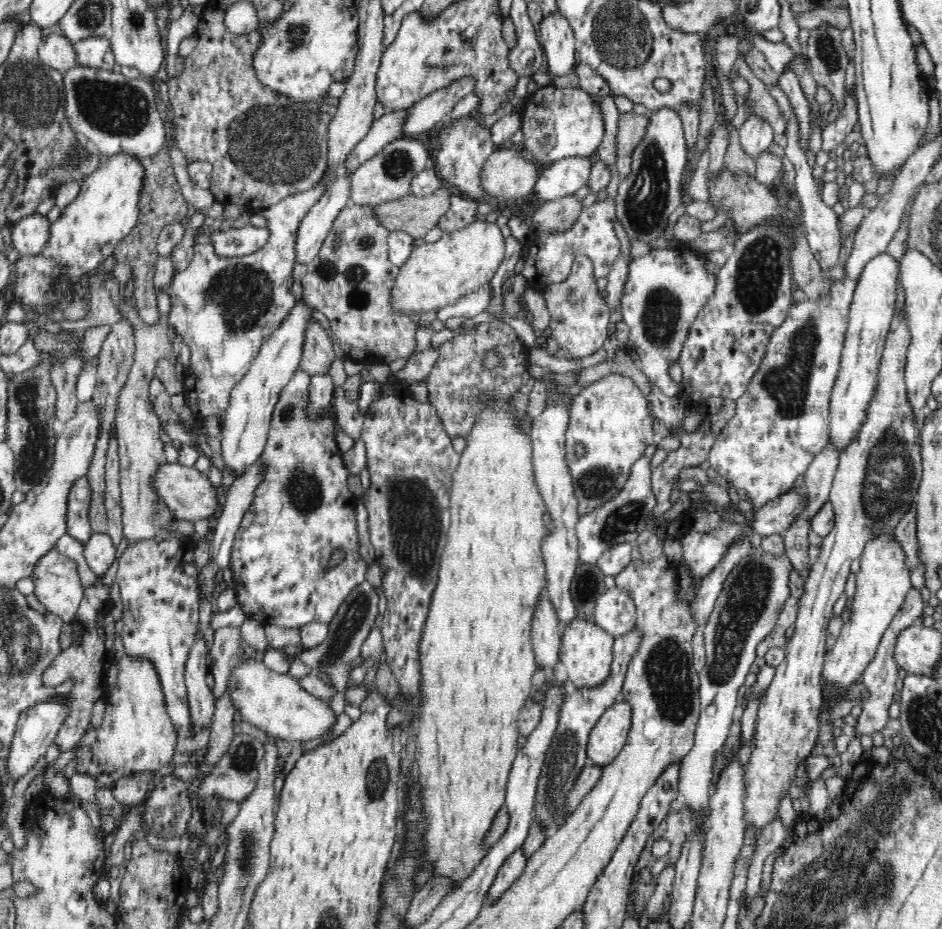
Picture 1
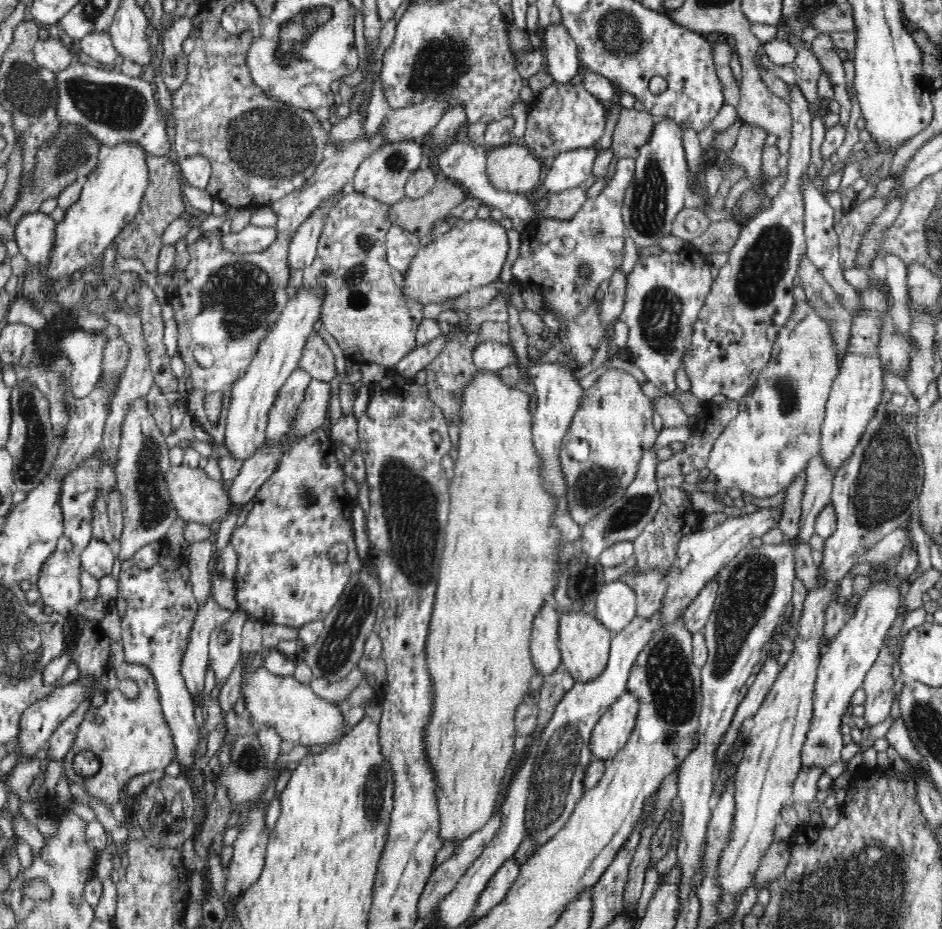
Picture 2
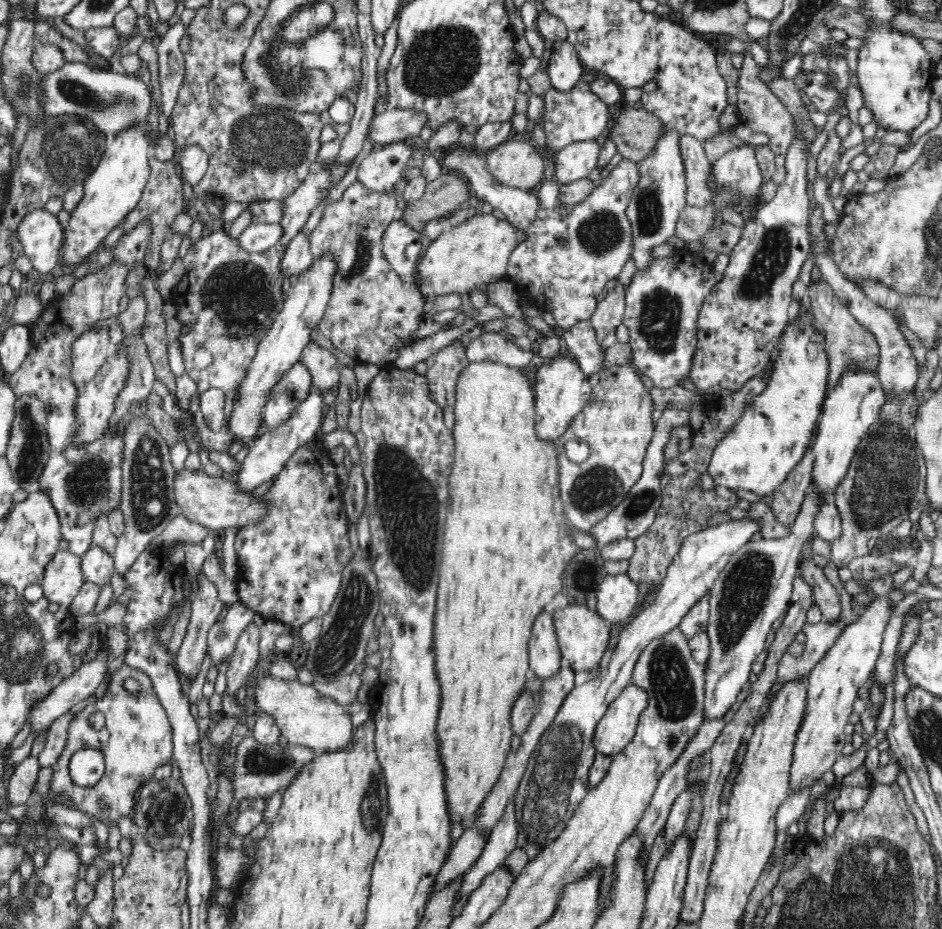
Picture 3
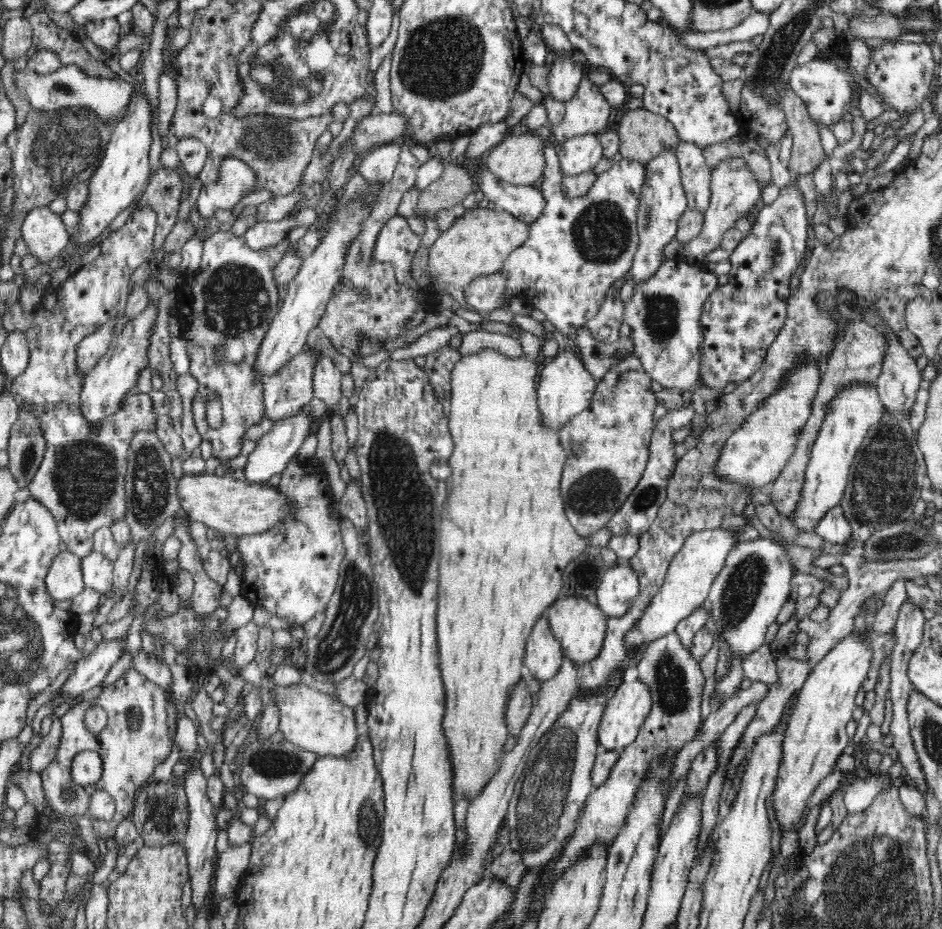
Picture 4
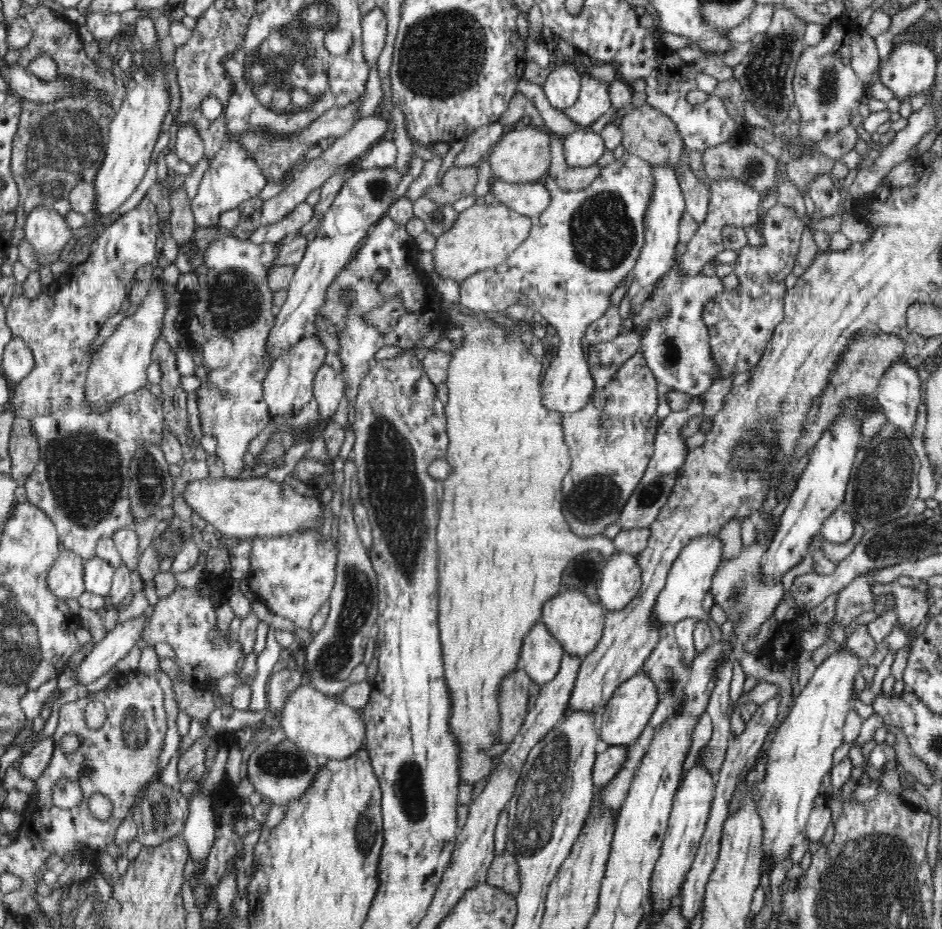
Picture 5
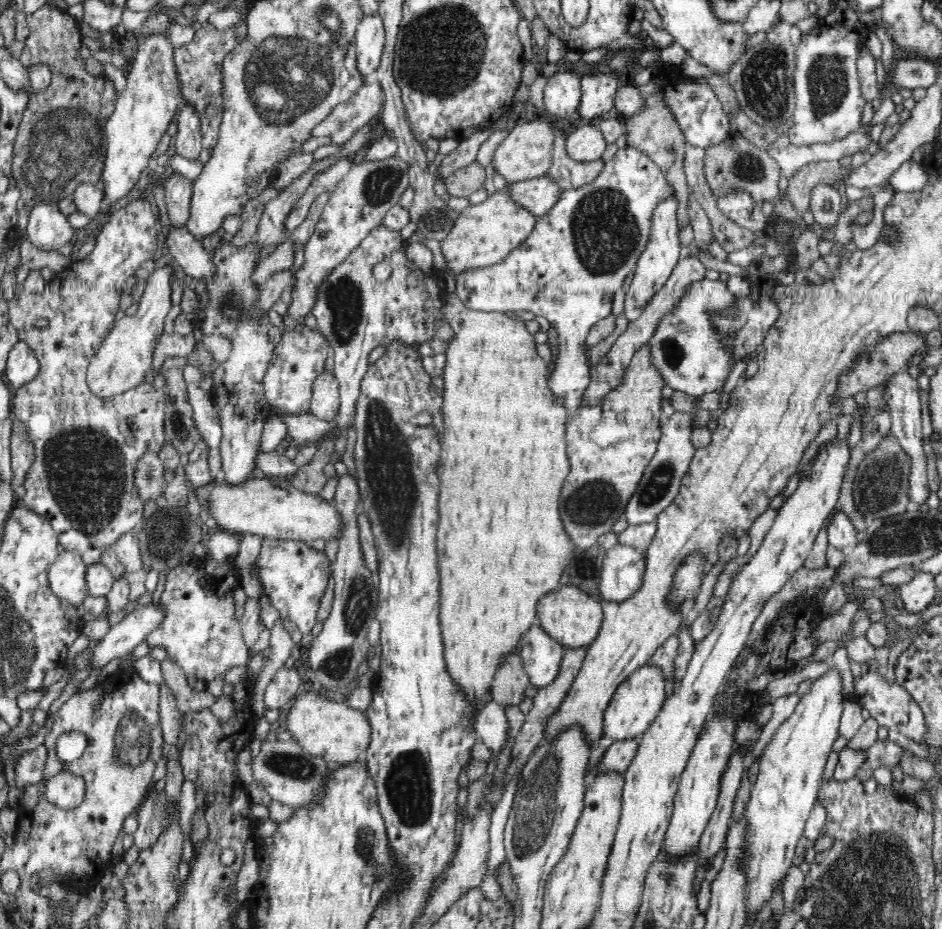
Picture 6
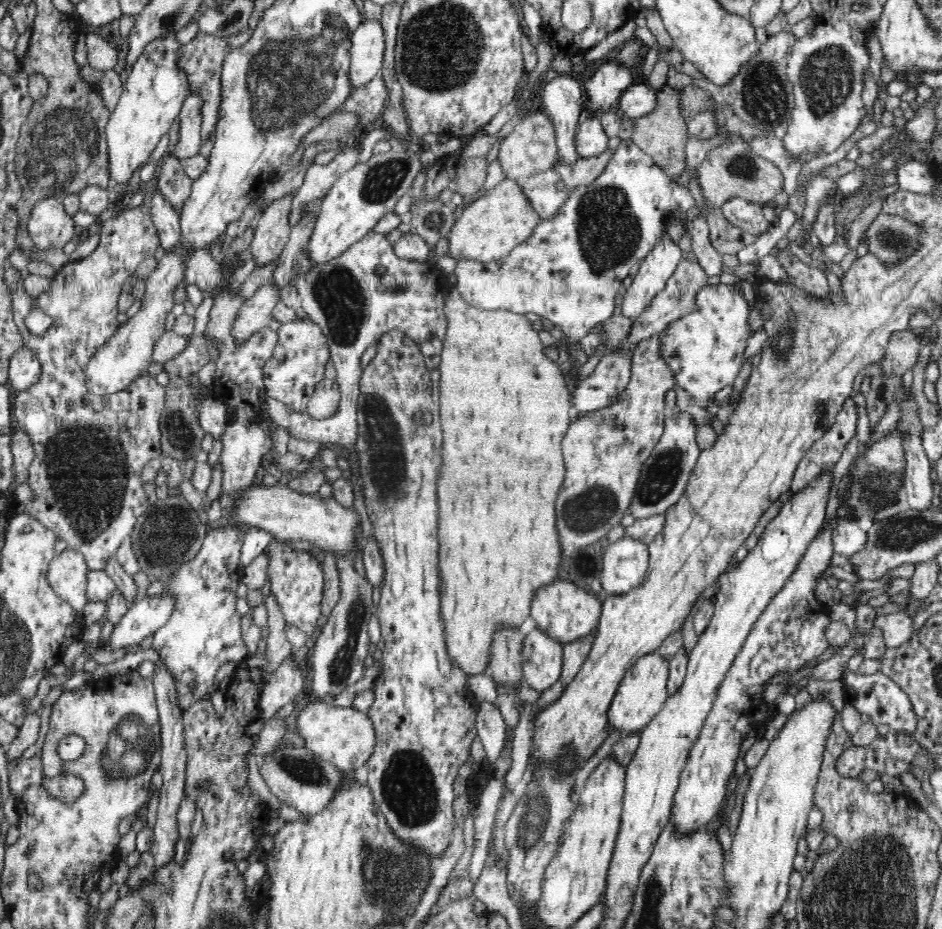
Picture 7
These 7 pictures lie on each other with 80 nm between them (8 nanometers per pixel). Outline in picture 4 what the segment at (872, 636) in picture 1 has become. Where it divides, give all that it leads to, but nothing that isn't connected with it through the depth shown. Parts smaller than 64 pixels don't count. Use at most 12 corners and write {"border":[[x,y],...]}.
{"border":[[852,630],[810,671],[771,796],[781,835],[848,746],[872,660]]}

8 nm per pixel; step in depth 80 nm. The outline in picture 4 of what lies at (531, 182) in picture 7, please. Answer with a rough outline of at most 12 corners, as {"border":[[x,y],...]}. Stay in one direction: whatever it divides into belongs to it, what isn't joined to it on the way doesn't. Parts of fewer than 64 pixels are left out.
{"border":[[478,169],[478,185],[496,208],[530,224],[546,199],[536,186],[500,181]]}

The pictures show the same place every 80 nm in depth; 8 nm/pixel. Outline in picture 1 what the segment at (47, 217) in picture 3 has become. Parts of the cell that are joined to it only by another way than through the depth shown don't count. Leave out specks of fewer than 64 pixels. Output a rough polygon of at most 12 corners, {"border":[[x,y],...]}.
{"border":[[38,212],[11,224],[13,247],[36,256],[51,222]]}

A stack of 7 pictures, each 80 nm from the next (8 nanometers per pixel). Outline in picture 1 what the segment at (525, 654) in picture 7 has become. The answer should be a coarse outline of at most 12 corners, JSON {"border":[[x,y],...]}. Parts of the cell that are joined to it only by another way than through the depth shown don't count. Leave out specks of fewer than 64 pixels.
{"border":[[547,594],[531,623],[538,667],[559,662],[559,619]]}

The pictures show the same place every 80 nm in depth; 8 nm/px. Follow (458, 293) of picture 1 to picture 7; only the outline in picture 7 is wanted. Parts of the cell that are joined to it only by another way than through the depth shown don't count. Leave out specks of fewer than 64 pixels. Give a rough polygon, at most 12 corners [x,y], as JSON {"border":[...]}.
{"border":[[504,178],[464,208],[450,258],[504,259],[541,218]]}

